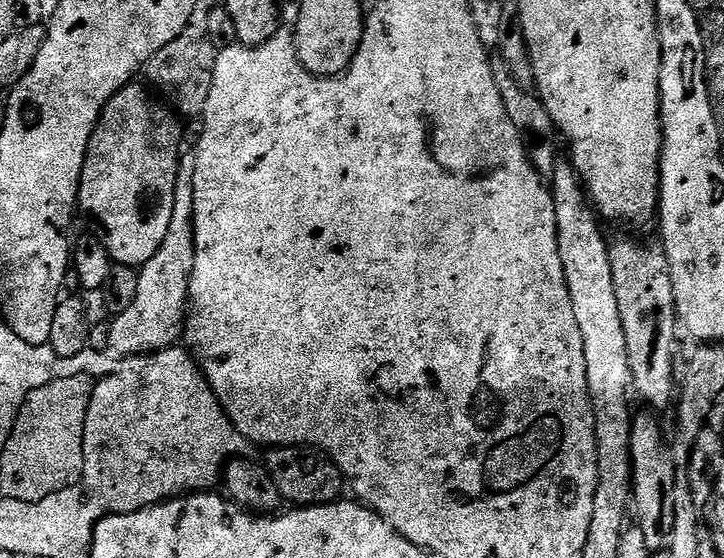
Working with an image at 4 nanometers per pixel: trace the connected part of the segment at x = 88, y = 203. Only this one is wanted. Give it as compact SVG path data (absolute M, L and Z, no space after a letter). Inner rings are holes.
M139 82L127 84L104 108L102 123L88 150L79 207L83 211L85 208L93 222L104 231L102 243L117 265L139 269L148 264L177 223L176 191L180 188L180 147L184 144L184 128L179 124L177 113L164 104L159 104Z

